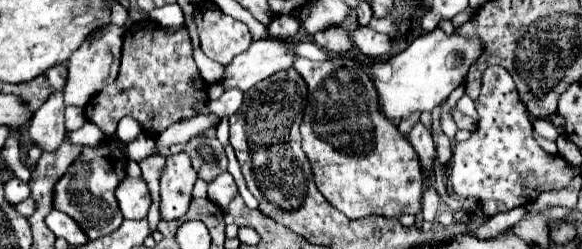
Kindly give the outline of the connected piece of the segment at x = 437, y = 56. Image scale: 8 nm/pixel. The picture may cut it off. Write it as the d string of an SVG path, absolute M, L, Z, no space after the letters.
M440 28L418 36L404 52L386 62L376 62L370 68L370 76L380 100L380 112L388 120L396 120L394 124L410 118L414 112L432 112L452 94L452 90L462 84L468 68L478 60L480 54L482 44L478 40L468 40L458 34L448 36Z

